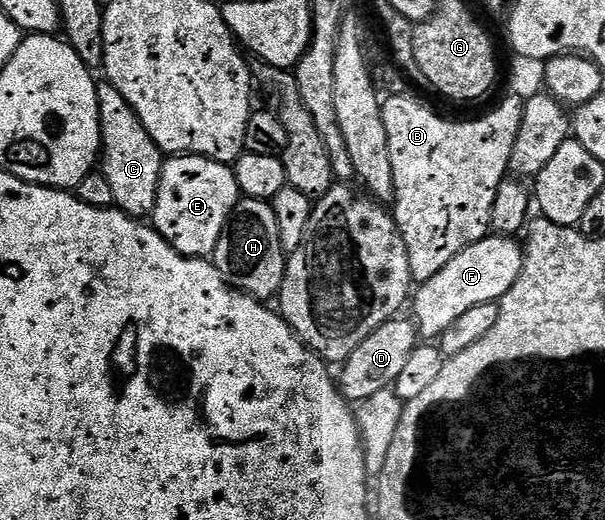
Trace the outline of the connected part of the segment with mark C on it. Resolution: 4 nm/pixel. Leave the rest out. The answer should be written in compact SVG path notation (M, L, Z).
M109 82L98 84L98 113L100 114L100 130L102 131L100 171L104 174L104 178L108 178L114 207L119 212L125 212L128 216L149 217L156 206L164 153L161 148L156 146L156 142L150 137L148 130L144 130L144 122L140 122L136 110L132 110L132 106L126 101L124 94L120 94L120 90L116 90L116 86L112 86Z

